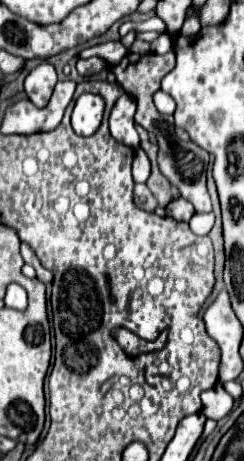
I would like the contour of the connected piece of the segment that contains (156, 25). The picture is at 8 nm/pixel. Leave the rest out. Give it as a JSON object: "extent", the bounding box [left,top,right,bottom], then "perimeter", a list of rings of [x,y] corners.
{"extent":[119,16,165,36],"perimeter":[[[151,16],[141,22],[123,22],[119,28],[119,34],[125,36],[129,32],[165,32],[165,22],[157,16]]]}

